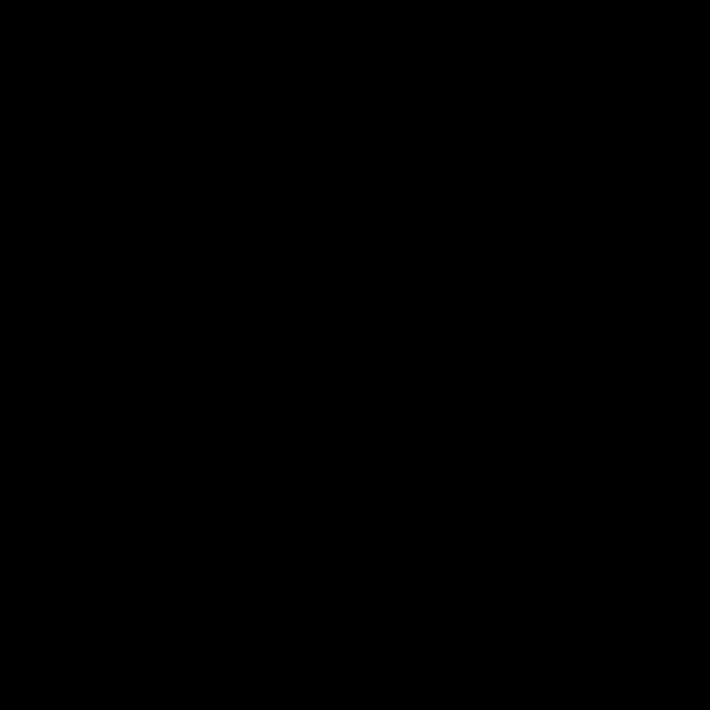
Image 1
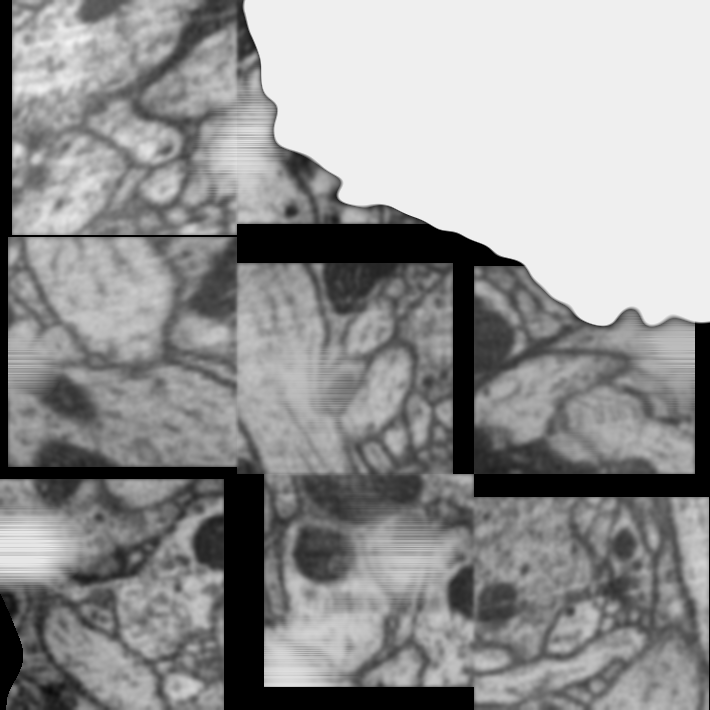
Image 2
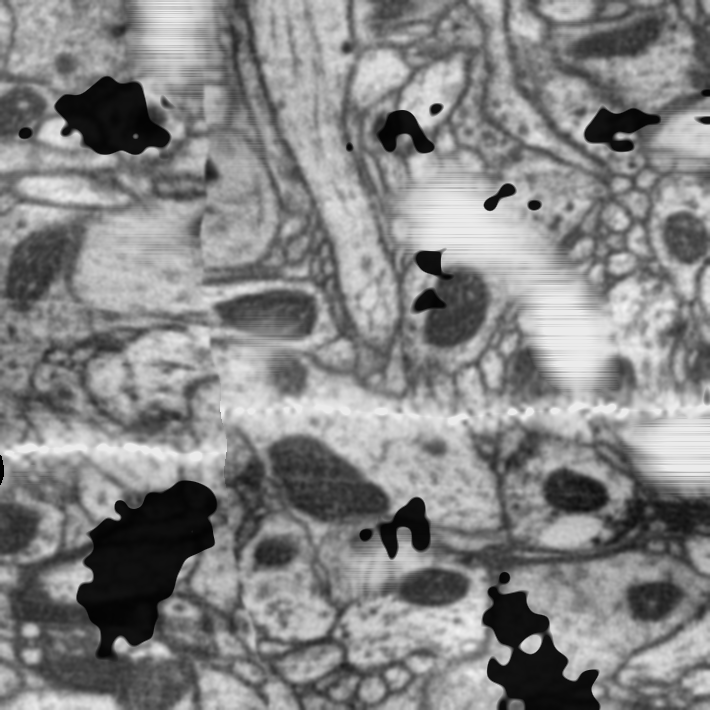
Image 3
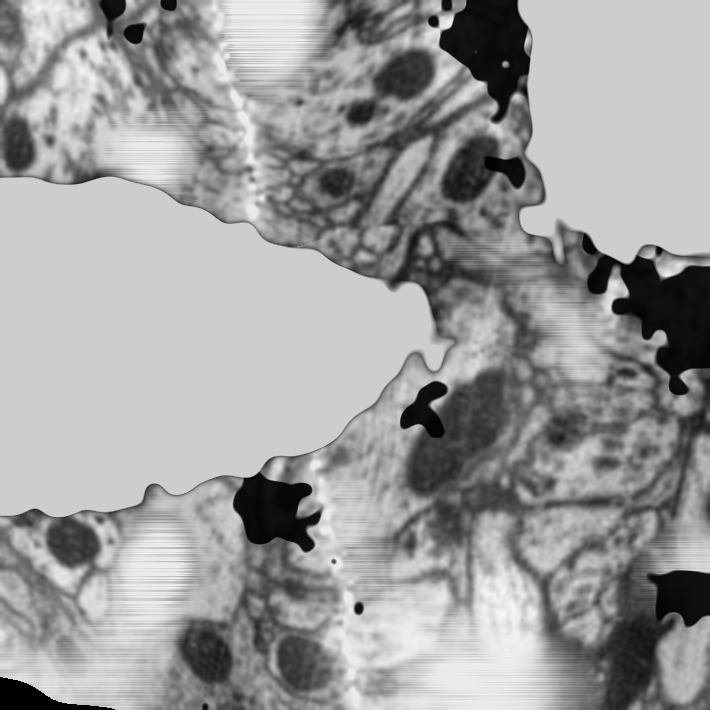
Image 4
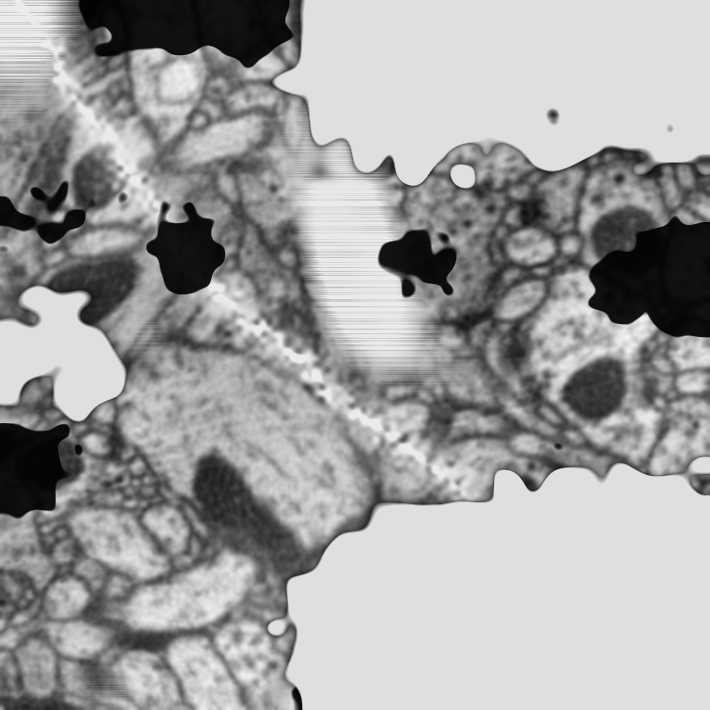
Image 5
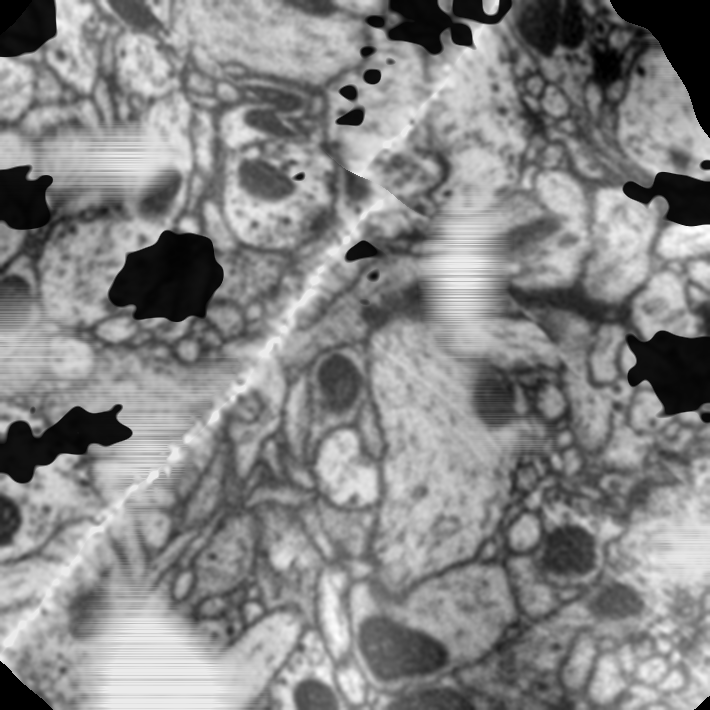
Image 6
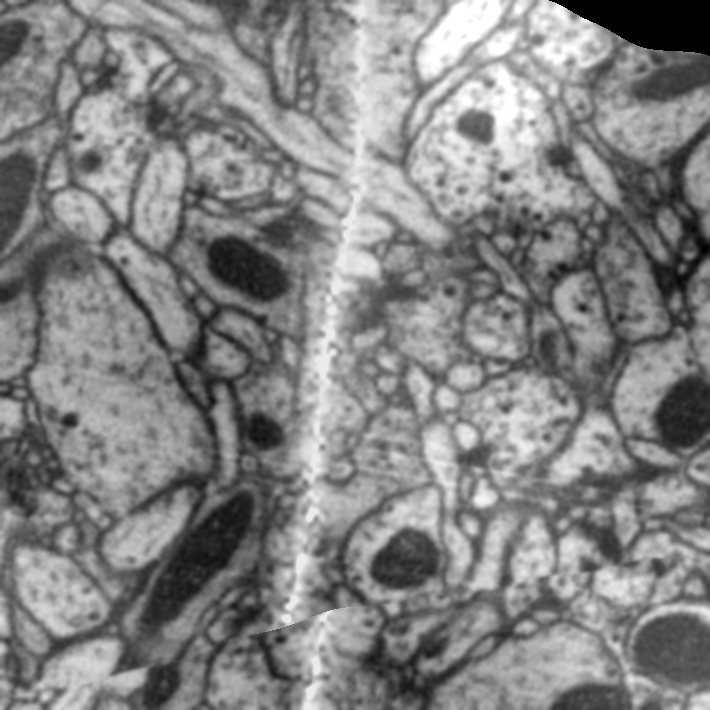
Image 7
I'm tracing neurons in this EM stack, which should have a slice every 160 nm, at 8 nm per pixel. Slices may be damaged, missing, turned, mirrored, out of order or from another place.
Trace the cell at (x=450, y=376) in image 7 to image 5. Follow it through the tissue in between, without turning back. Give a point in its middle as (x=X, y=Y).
(x=522, y=298)

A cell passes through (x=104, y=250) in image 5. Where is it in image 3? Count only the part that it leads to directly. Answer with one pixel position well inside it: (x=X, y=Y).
(x=62, y=189)

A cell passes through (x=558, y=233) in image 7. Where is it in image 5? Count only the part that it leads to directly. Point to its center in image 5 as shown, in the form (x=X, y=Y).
(x=552, y=205)

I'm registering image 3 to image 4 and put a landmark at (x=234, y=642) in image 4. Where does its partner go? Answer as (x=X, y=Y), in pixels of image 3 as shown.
(x=46, y=327)

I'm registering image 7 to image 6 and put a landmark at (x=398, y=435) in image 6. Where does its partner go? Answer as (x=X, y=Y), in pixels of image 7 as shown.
(x=173, y=398)

